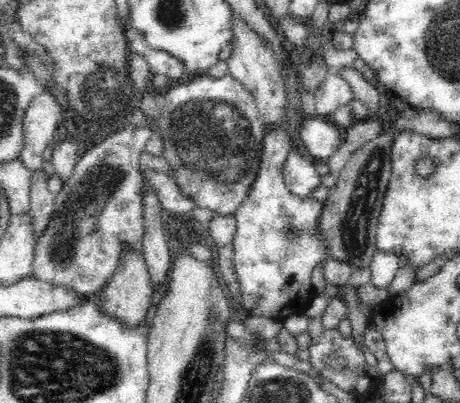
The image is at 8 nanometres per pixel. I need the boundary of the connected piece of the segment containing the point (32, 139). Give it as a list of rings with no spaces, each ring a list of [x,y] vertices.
[[[44,90],[34,97],[30,106],[26,109],[23,124],[24,146],[20,151],[20,160],[30,172],[38,170],[44,162],[44,150],[48,148],[52,134],[62,122],[62,100],[56,100],[52,90]]]

